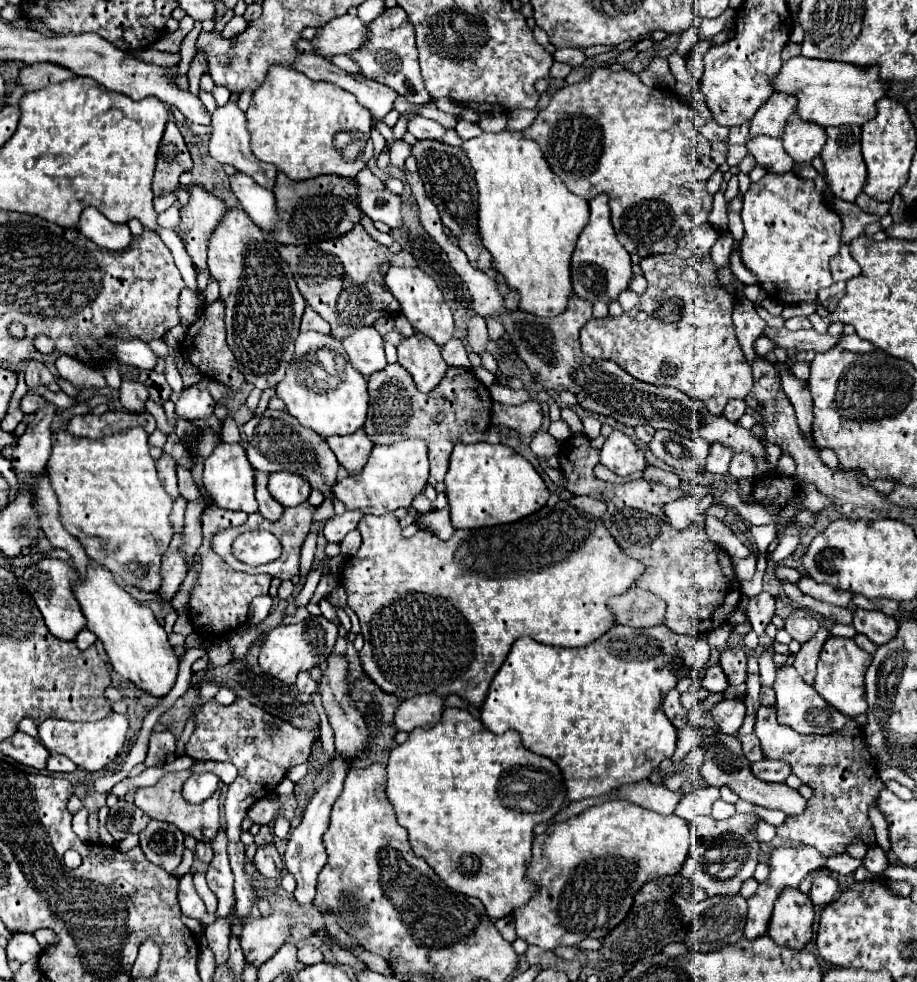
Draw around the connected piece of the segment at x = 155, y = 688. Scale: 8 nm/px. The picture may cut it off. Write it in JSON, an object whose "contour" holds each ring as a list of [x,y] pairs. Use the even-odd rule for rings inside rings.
{"contour":[[[88,560],[86,574],[78,574],[72,592],[88,620],[88,630],[102,640],[112,668],[152,696],[166,696],[176,682],[178,656],[154,612],[118,586],[114,574],[98,560]]]}

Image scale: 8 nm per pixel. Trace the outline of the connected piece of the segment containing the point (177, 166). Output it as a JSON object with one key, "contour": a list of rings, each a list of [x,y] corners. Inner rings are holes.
{"contour":[[[170,120],[166,124],[166,132],[158,148],[158,162],[156,162],[156,174],[154,174],[154,184],[152,184],[154,196],[158,198],[164,194],[176,192],[180,186],[178,182],[180,176],[188,170],[192,170],[190,152],[184,144],[180,130]]]}

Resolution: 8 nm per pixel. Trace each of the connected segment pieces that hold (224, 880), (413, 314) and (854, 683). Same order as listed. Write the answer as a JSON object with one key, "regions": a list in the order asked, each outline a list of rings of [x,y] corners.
{"regions":[[[[218,830],[218,836],[212,840],[212,848],[214,848],[214,858],[208,866],[206,872],[206,880],[210,890],[216,894],[218,898],[218,916],[228,916],[234,908],[236,896],[234,896],[234,874],[230,870],[228,864],[228,854],[226,854],[226,834],[224,830]]],[[[390,266],[390,270],[386,272],[386,284],[388,284],[388,290],[394,294],[394,298],[400,302],[402,314],[408,318],[408,322],[416,332],[430,336],[438,346],[444,346],[452,338],[452,332],[454,332],[452,310],[444,302],[436,282],[424,270]]],[[[830,636],[820,652],[814,688],[824,700],[828,700],[828,704],[838,708],[846,716],[854,718],[858,714],[864,714],[868,710],[868,704],[864,700],[864,674],[870,664],[872,664],[872,656],[862,648],[858,648],[854,640]]]]}

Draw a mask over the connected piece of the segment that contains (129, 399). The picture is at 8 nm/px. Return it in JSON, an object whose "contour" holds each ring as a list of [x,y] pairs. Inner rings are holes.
{"contour":[[[138,370],[128,372],[126,378],[122,378],[120,386],[120,402],[126,410],[132,412],[144,412],[144,402],[148,398],[148,388],[140,382]]]}

